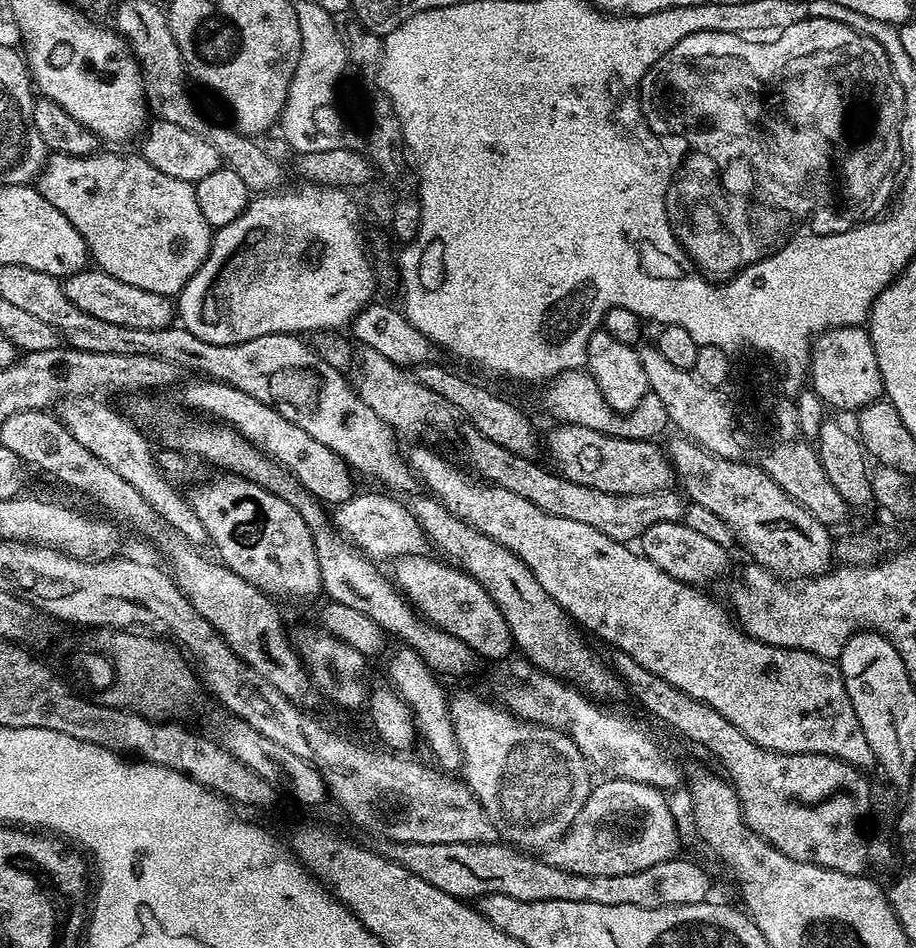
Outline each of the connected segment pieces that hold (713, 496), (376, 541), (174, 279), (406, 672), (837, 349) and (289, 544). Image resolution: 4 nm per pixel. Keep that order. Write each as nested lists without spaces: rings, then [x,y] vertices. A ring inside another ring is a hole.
[[[679,434],[673,435],[673,440],[666,444],[666,451],[668,459],[672,462],[672,470],[675,479],[678,481],[679,487],[682,489],[683,495],[687,497],[693,505],[706,506],[707,510],[710,510],[713,514],[718,514],[718,517],[722,518],[730,526],[733,537],[741,544],[746,551],[749,552],[751,559],[755,563],[760,564],[763,568],[767,568],[769,572],[772,572],[776,576],[783,576],[785,578],[803,578],[805,576],[821,576],[823,572],[829,571],[834,564],[834,536],[831,536],[829,525],[818,522],[818,518],[814,518],[814,514],[810,514],[805,510],[801,504],[794,502],[794,498],[787,496],[781,488],[774,482],[772,478],[767,476],[763,467],[757,466],[756,468],[752,464],[744,464],[740,460],[727,460],[726,458],[718,458],[714,454],[710,454],[702,446],[698,446],[694,441],[688,439],[687,436],[681,436]]]
[[[364,492],[361,496],[360,493],[353,494],[346,502],[335,505],[330,516],[331,523],[349,544],[355,544],[373,562],[388,562],[398,556],[425,555],[429,543],[422,526],[418,526],[403,499],[386,495],[380,492]]]
[[[97,151],[91,156],[67,156],[61,152],[49,155],[48,159],[44,161],[43,169],[38,177],[38,191],[46,198],[46,202],[50,202],[50,206],[54,206],[54,210],[58,210],[62,214],[66,214],[66,218],[70,218],[70,226],[74,226],[74,230],[78,230],[78,234],[82,234],[82,238],[88,244],[91,259],[100,271],[108,276],[118,278],[118,282],[138,286],[138,290],[150,290],[150,294],[162,294],[169,298],[179,297],[180,291],[186,286],[186,282],[190,282],[190,278],[200,269],[202,262],[208,257],[214,231],[212,225],[208,224],[206,218],[202,215],[202,206],[198,206],[194,185],[162,174],[162,171],[144,160],[140,154],[119,156],[116,152],[104,151]]]
[[[398,646],[388,660],[388,676],[391,687],[408,704],[415,720],[419,739],[428,747],[432,755],[431,763],[445,774],[456,774],[462,768],[462,750],[458,746],[458,738],[454,734],[452,718],[448,715],[450,692],[440,683],[441,677],[432,671],[427,662],[413,648]]]
[[[864,326],[828,328],[820,333],[812,342],[808,376],[811,391],[815,392],[816,397],[829,409],[841,408],[844,412],[855,414],[870,402],[884,396],[884,383],[878,370],[878,358],[874,354],[868,329]]]
[[[220,474],[222,476],[218,477],[216,480],[212,480],[200,487],[198,487],[193,493],[190,494],[190,499],[192,501],[192,509],[198,518],[202,521],[202,526],[205,526],[206,532],[208,534],[209,543],[215,546],[218,554],[217,557],[219,561],[228,568],[231,572],[238,574],[239,577],[245,578],[251,585],[258,589],[263,590],[263,592],[268,595],[279,598],[279,596],[292,596],[294,598],[312,598],[316,594],[317,596],[321,593],[323,589],[323,584],[321,582],[321,567],[318,566],[318,558],[316,552],[316,543],[313,529],[306,526],[305,519],[298,514],[296,507],[290,505],[285,499],[281,498],[280,495],[274,495],[273,492],[266,491],[264,487],[258,486],[252,480],[248,480],[243,476],[237,474]]]

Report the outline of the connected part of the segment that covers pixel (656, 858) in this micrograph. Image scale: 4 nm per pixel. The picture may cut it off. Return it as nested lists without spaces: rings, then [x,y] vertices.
[[[604,778],[593,787],[590,798],[586,798],[586,806],[578,810],[578,818],[570,826],[570,830],[561,840],[546,849],[546,859],[550,866],[558,866],[558,870],[566,870],[574,874],[597,876],[598,874],[634,874],[638,870],[646,870],[650,866],[658,866],[658,862],[677,859],[680,848],[680,832],[676,829],[676,816],[668,805],[668,800],[661,789],[629,780]]]

